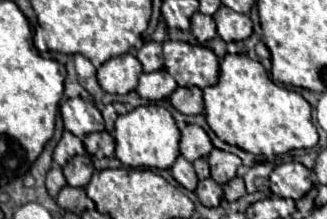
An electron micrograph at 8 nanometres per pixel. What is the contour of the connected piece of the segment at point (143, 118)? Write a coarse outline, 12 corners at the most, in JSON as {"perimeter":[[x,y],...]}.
{"perimeter":[[157,104],[115,120],[115,158],[171,168],[179,128]]}

